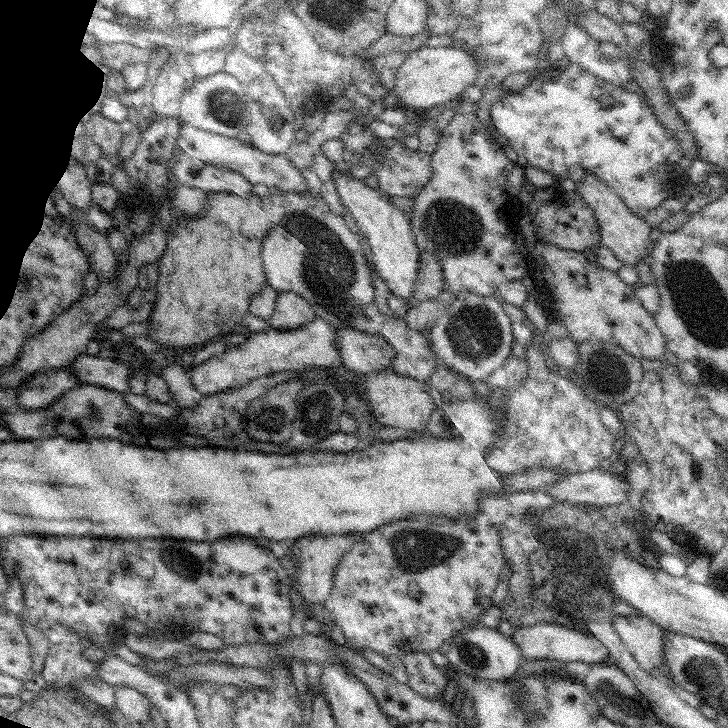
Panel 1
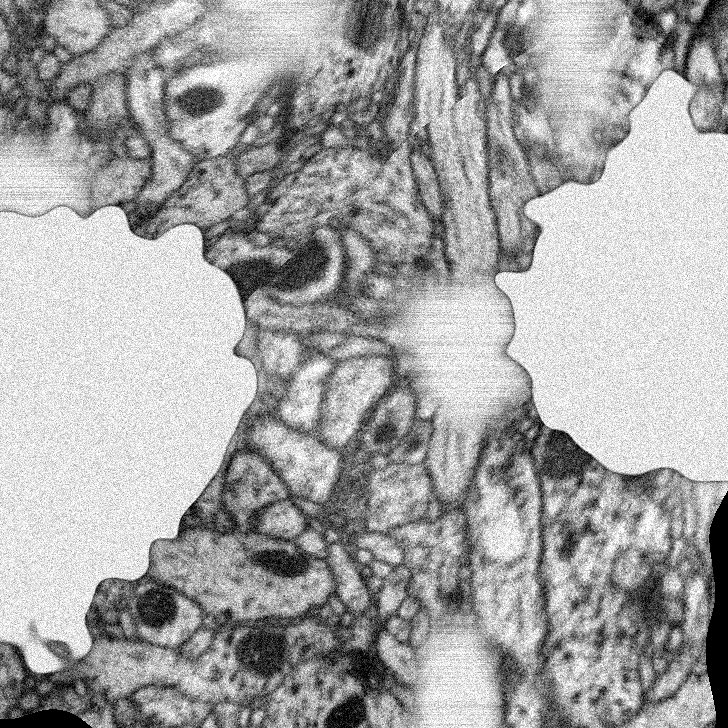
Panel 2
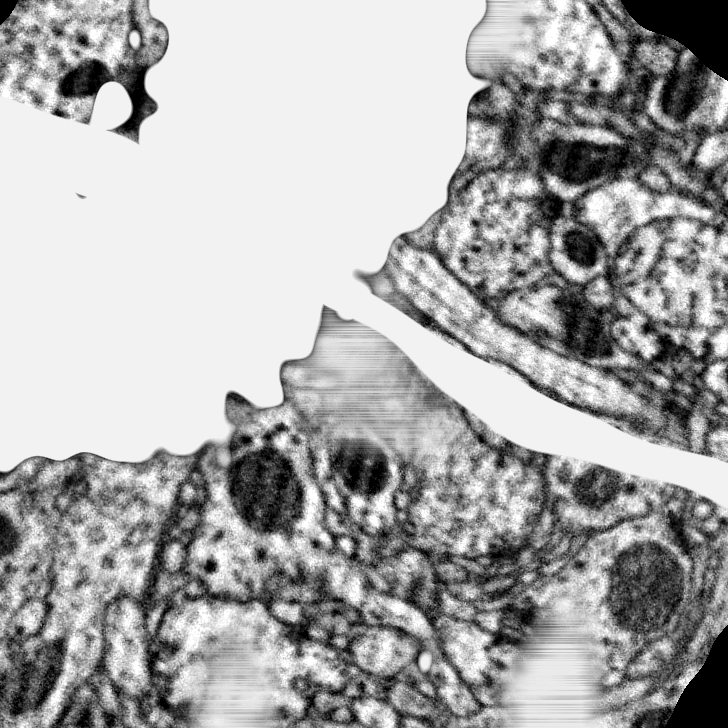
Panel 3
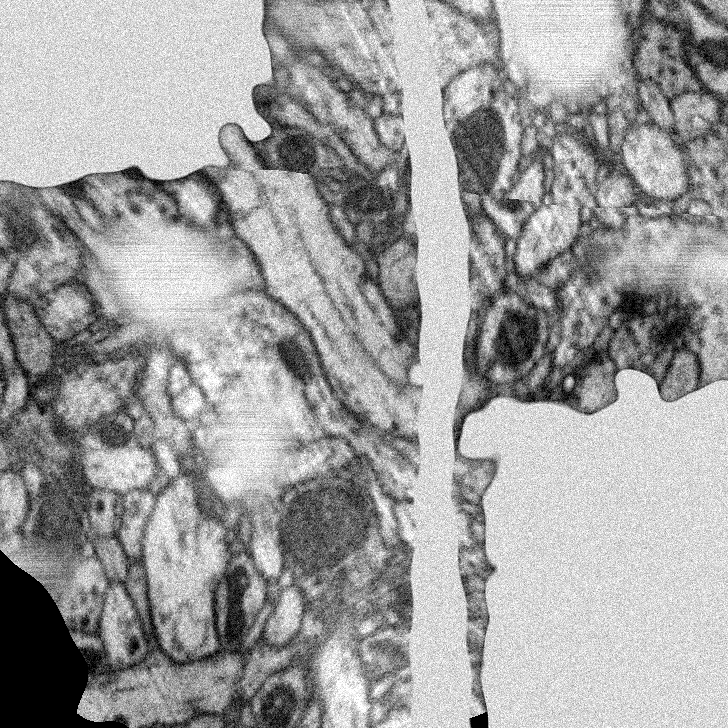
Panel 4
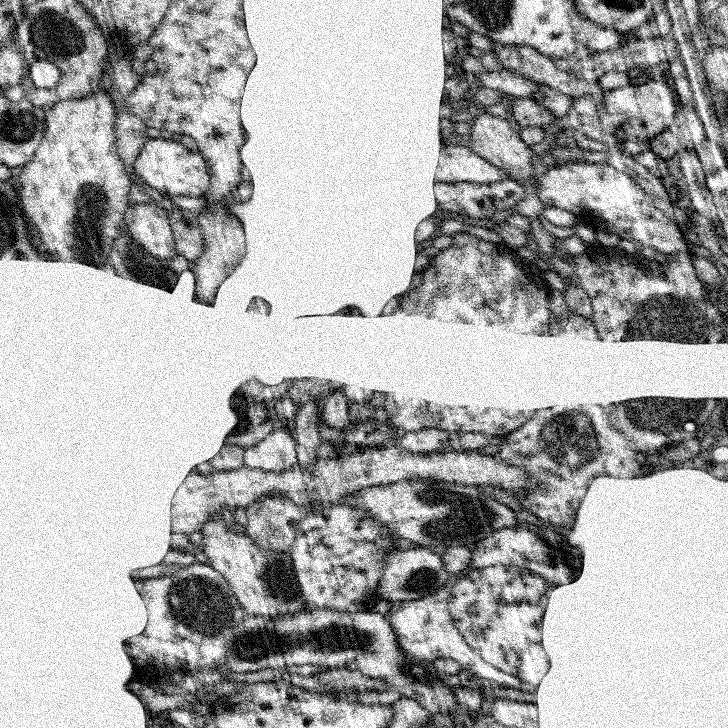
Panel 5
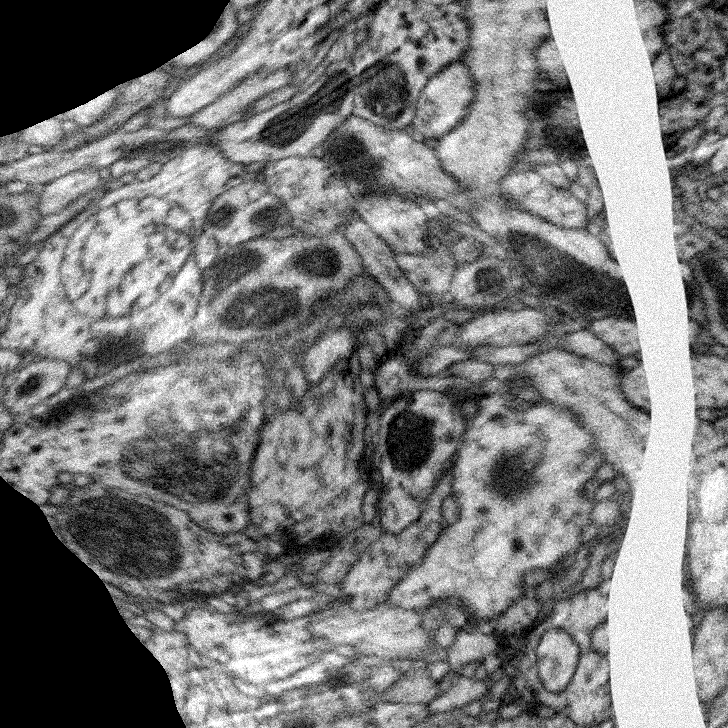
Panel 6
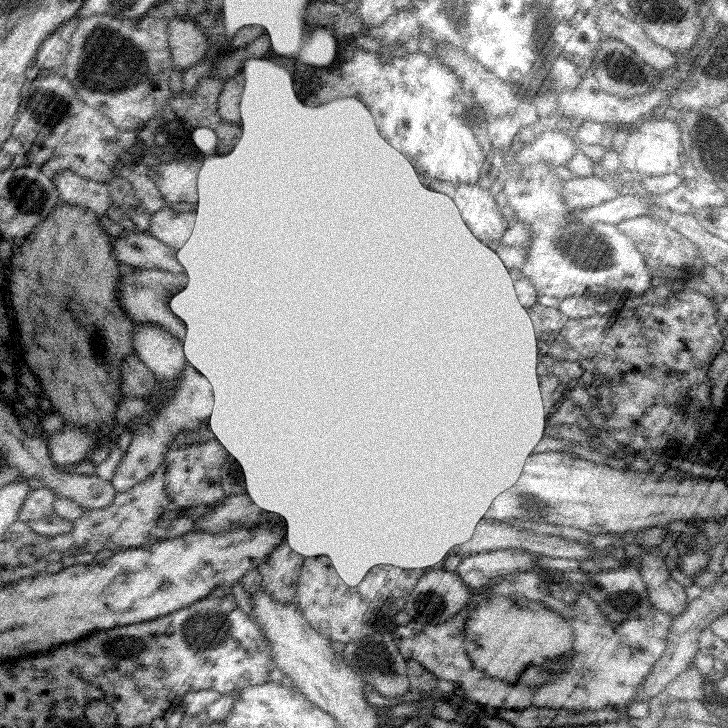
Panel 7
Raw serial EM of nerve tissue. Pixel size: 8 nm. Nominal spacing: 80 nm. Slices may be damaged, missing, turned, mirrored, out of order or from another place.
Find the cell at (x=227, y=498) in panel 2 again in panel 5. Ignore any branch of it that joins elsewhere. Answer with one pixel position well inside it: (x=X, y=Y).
(x=185, y=228)

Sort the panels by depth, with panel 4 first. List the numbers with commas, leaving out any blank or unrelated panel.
4, 1, 7, 2, 3, 5, 6

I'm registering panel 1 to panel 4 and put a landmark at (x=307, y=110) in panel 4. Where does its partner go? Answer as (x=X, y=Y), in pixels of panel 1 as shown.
(x=230, y=391)

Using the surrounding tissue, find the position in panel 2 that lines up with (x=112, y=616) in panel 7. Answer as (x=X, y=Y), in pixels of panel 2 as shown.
(x=533, y=552)

